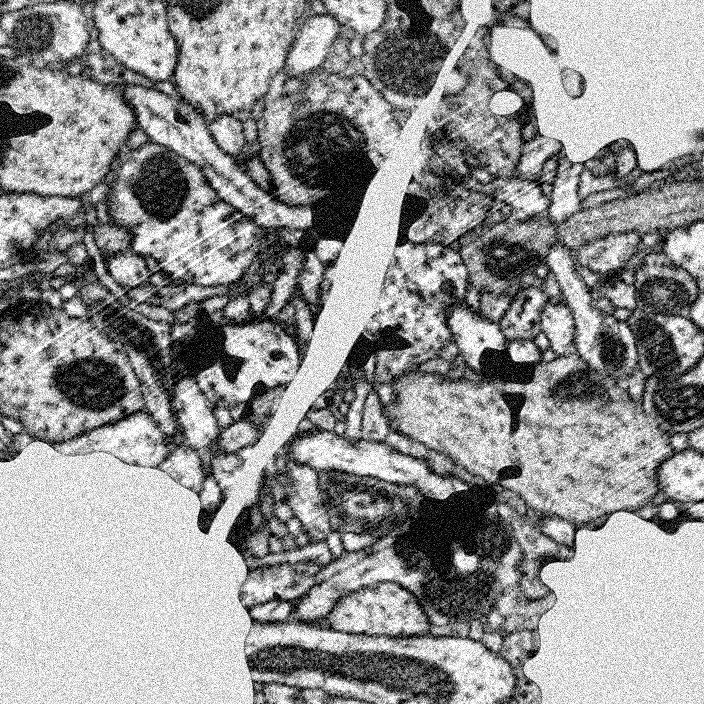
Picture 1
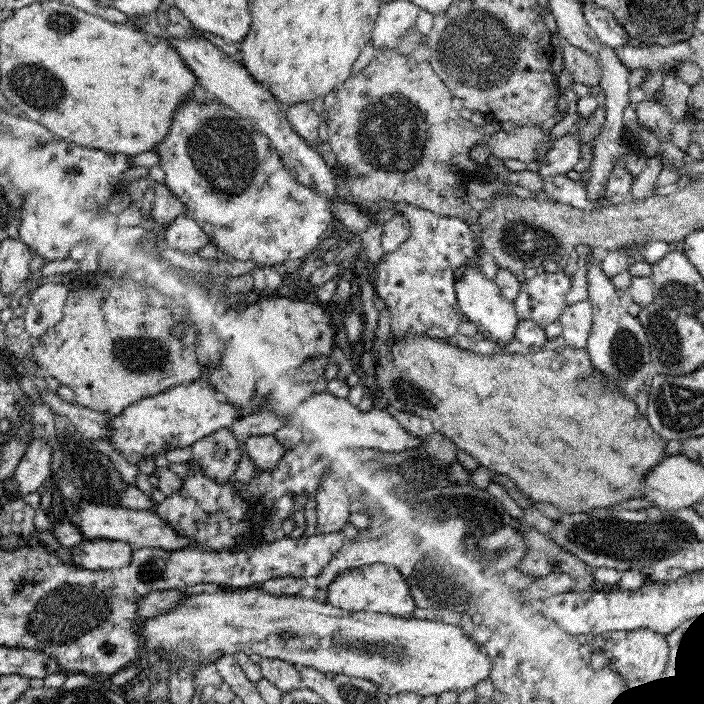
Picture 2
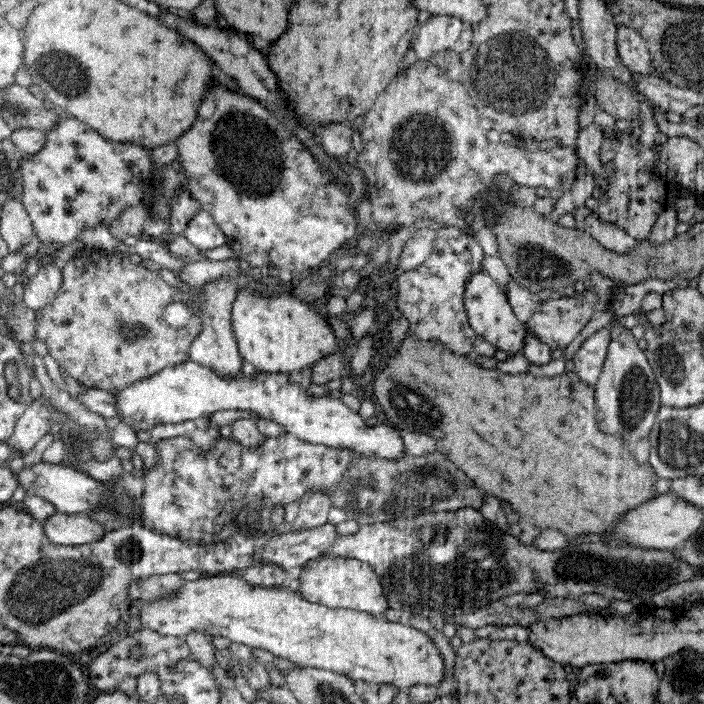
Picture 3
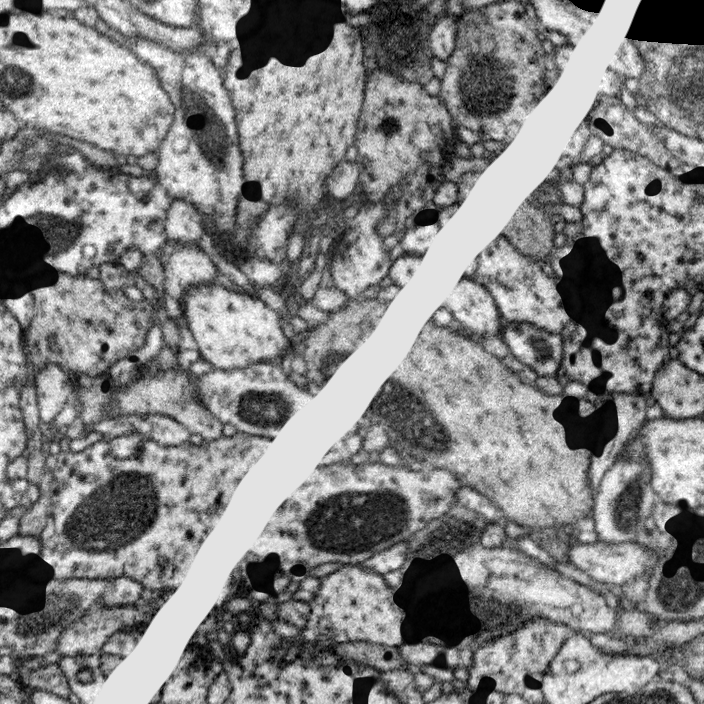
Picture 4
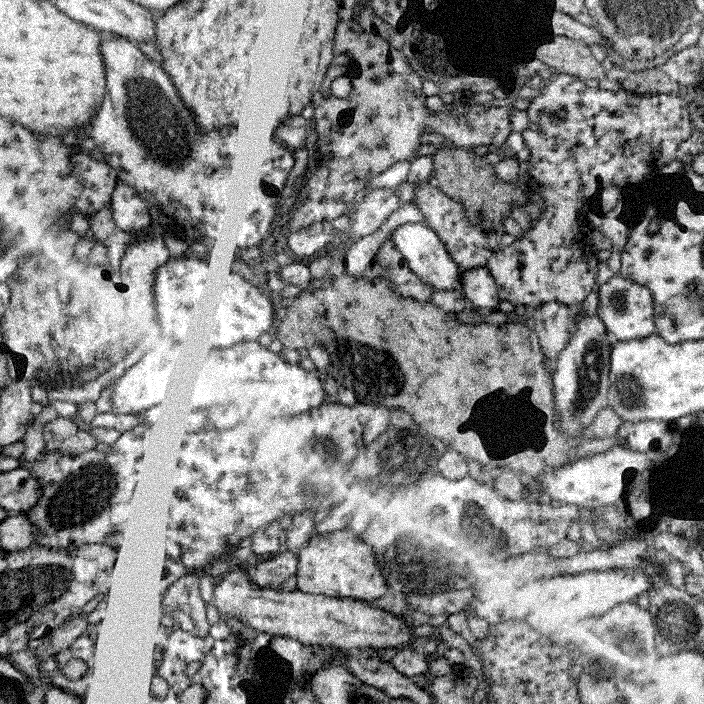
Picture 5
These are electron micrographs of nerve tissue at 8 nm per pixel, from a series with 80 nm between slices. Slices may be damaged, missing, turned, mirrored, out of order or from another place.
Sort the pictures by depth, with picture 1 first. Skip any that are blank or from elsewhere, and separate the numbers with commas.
1, 2, 3, 5, 4

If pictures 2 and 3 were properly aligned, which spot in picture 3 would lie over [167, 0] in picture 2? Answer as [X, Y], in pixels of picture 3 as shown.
[208, 0]

